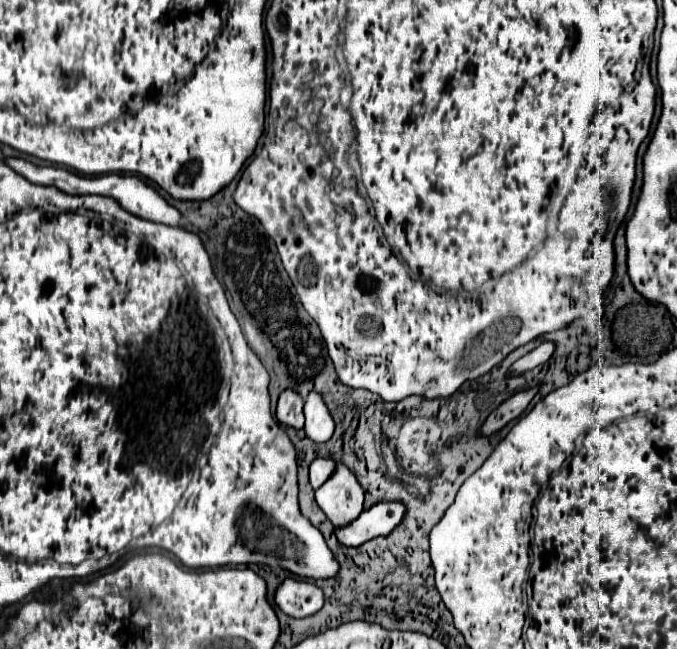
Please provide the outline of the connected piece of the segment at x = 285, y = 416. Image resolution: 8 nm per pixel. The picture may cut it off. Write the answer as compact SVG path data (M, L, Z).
M284 390L278 398L278 410L276 410L276 418L280 424L284 426L292 426L292 428L302 428L304 426L304 400L296 390Z

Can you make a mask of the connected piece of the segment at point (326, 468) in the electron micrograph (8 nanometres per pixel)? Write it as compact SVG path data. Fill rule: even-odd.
M332 458L312 460L312 464L310 464L310 484L312 484L314 490L320 488L328 480L328 476L334 472L334 464L336 462Z

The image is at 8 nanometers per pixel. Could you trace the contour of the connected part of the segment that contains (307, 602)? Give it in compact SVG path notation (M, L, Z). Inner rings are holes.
M284 578L276 588L274 600L278 608L292 618L306 618L324 606L324 594L314 582Z

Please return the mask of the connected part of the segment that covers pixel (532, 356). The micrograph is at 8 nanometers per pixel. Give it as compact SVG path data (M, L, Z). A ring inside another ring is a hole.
M550 340L542 342L538 348L534 348L532 352L528 352L520 360L516 360L512 364L512 368L510 368L510 374L524 374L524 372L528 372L528 370L544 364L554 354L554 350L556 350L556 342L550 342Z

